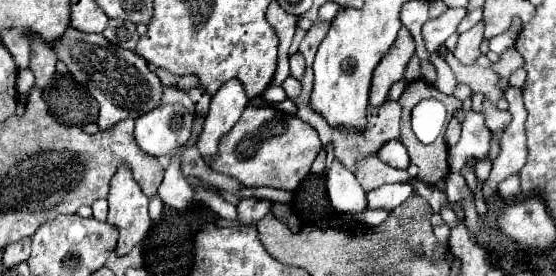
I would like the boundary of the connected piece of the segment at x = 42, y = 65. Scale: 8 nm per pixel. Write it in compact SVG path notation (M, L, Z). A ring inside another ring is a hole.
M27 34L31 40L35 40L35 44L31 44L31 64L29 68L35 74L35 86L45 88L49 86L53 74L55 74L55 64L57 64L57 54L51 50L49 44L43 44L43 40L39 40L39 36L31 36Z

